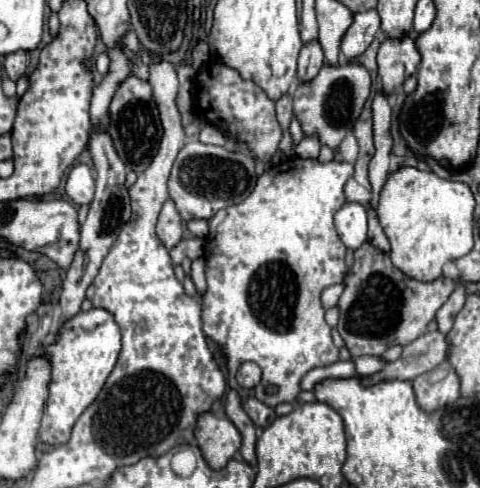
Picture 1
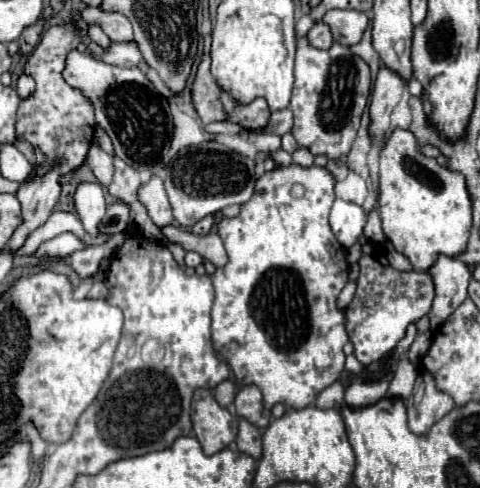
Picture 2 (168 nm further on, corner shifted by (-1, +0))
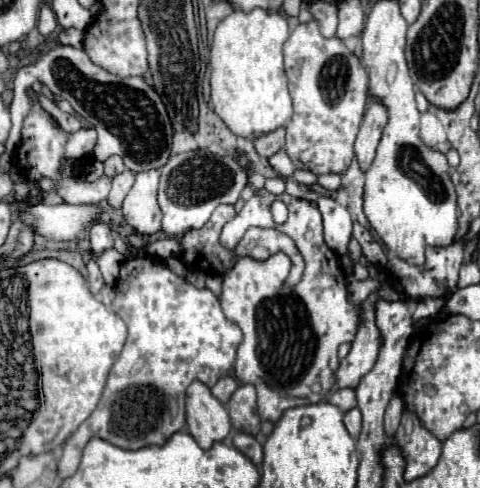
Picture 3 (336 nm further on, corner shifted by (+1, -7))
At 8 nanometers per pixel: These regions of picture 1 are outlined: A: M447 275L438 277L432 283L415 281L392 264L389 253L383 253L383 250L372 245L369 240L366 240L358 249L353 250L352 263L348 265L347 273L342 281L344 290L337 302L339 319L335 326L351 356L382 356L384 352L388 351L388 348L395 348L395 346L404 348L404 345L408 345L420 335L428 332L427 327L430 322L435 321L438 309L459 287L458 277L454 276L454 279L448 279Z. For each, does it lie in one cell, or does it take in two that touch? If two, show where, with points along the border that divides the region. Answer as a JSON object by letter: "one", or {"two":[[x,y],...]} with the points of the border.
{"A":"one"}

